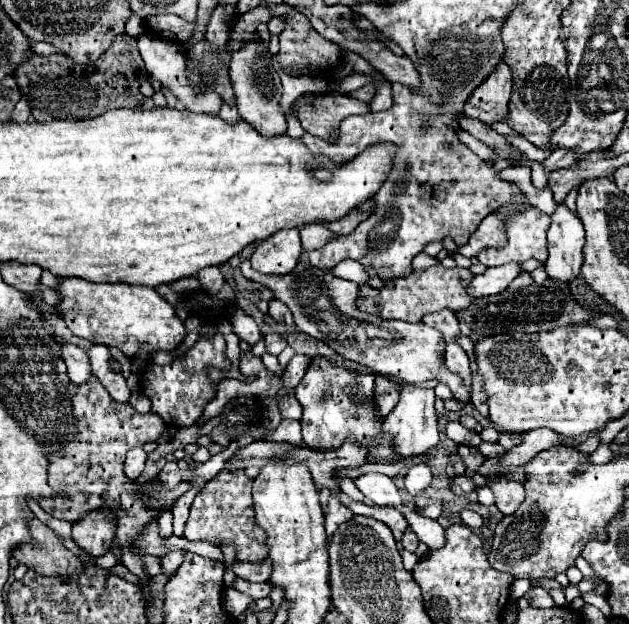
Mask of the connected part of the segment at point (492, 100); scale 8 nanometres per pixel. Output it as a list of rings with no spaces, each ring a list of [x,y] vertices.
[[[503,60],[473,90],[473,94],[467,98],[463,106],[463,112],[469,114],[471,118],[481,120],[483,124],[491,124],[495,120],[505,122],[509,96],[511,96],[511,70]]]

